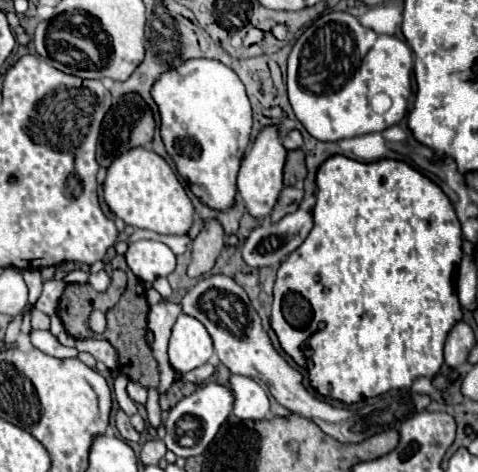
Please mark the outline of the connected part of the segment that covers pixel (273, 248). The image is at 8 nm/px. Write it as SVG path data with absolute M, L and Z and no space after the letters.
M297 210L271 226L257 226L241 248L241 256L247 266L263 268L283 262L313 228L311 212Z

